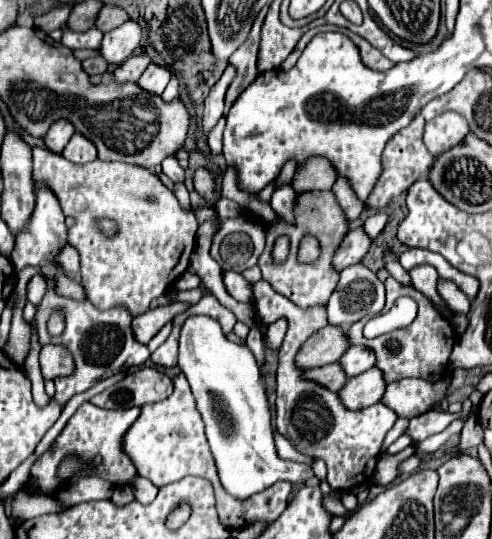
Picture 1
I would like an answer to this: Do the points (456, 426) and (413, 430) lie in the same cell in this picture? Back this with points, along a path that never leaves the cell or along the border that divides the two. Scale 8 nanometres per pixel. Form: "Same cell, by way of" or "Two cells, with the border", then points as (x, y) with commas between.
Two cells, with the border (414, 444), (432, 435), (441, 433), (450, 426), (453, 420), (460, 417)

